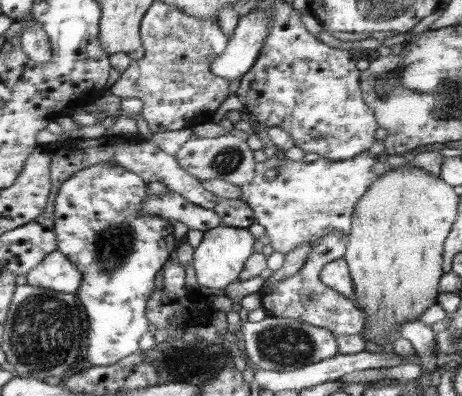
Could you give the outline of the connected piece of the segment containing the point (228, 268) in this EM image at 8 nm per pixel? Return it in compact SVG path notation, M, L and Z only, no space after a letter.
M218 225L217 228L204 232L201 243L195 248L192 259L196 271L197 283L200 287L210 287L216 290L225 290L229 283L240 279L245 261L253 255L255 237L247 231L247 228L235 226Z

